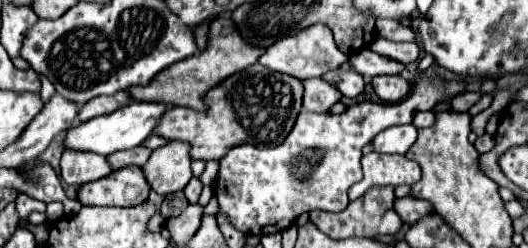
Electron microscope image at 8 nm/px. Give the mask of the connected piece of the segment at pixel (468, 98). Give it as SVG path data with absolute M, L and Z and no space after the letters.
M469 91L459 93L459 95L455 95L455 97L451 99L451 109L457 111L457 113L469 111L469 107L471 107L473 103L477 103L479 97L481 97L481 93L469 93Z

